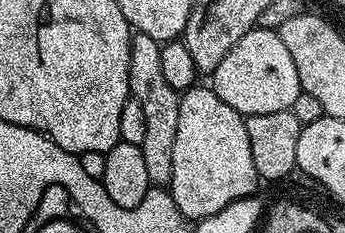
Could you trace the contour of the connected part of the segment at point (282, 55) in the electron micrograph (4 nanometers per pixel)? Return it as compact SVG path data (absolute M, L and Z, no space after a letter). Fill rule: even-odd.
M265 25L248 31L235 49L219 61L219 69L215 69L211 76L211 86L220 99L231 105L231 109L244 116L290 110L295 97L302 91L299 73L295 73L295 61L291 61L287 45L283 45L276 30L268 31Z

